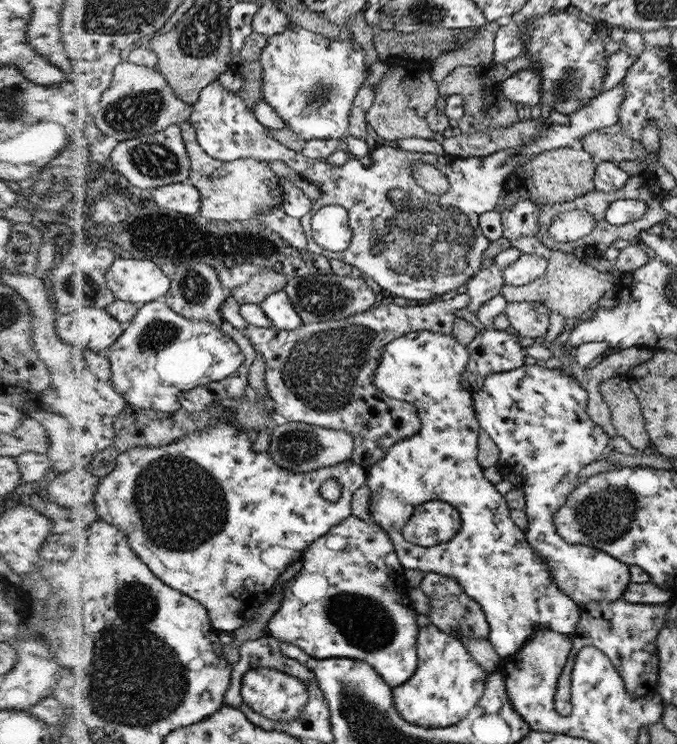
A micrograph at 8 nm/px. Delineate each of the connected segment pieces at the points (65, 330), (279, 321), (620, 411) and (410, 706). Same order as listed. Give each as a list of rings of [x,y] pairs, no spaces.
[[[77,308],[55,317],[59,339],[70,346],[107,352],[125,334],[126,326],[104,308]]]
[[[285,291],[272,294],[264,303],[266,314],[274,321],[275,327],[296,330],[306,324],[294,302]]]
[[[612,377],[603,380],[599,384],[599,391],[611,408],[611,422],[614,425],[617,434],[622,436],[632,448],[637,448],[642,452],[646,446],[650,444],[650,438],[648,438],[648,434],[646,434],[648,430],[644,430],[645,418],[642,418],[643,408],[640,408],[640,402],[638,402],[638,398],[634,396],[635,392],[633,389],[624,390],[622,384],[618,382],[618,378]]]
[[[432,623],[422,626],[418,636],[418,661],[414,676],[392,688],[396,710],[407,721],[424,728],[446,728],[464,719],[485,695],[489,674],[473,660],[460,639]]]

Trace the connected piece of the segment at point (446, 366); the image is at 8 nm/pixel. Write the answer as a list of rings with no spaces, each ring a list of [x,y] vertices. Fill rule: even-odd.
[[[410,332],[385,346],[379,367],[373,374],[373,383],[387,397],[414,406],[420,418],[421,430],[390,446],[388,452],[366,470],[368,475],[364,486],[370,490],[370,520],[389,533],[401,563],[408,570],[422,570],[455,578],[464,592],[482,607],[490,629],[487,640],[498,656],[505,660],[507,656],[522,650],[538,629],[546,627],[564,636],[574,633],[583,608],[559,589],[551,577],[545,558],[531,547],[526,533],[516,526],[511,517],[508,518],[510,510],[506,506],[504,495],[498,494],[496,488],[484,478],[484,470],[477,459],[478,430],[481,425],[475,412],[472,391],[461,380],[468,364],[467,345],[451,334]],[[426,501],[446,501],[455,506],[461,516],[461,529],[448,542],[444,542],[444,547],[425,548],[415,545],[406,540],[403,533],[417,507]]]

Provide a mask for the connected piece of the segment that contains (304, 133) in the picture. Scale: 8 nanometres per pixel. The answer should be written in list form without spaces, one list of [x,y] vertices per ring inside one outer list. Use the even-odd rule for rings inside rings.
[[[294,21],[286,32],[269,37],[264,49],[263,93],[289,123],[288,129],[307,141],[341,138],[348,132],[348,112],[367,77],[364,51],[353,40],[336,40]]]

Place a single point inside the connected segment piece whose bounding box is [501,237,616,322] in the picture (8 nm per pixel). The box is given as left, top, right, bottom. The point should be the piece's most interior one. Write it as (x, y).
(569, 286)

